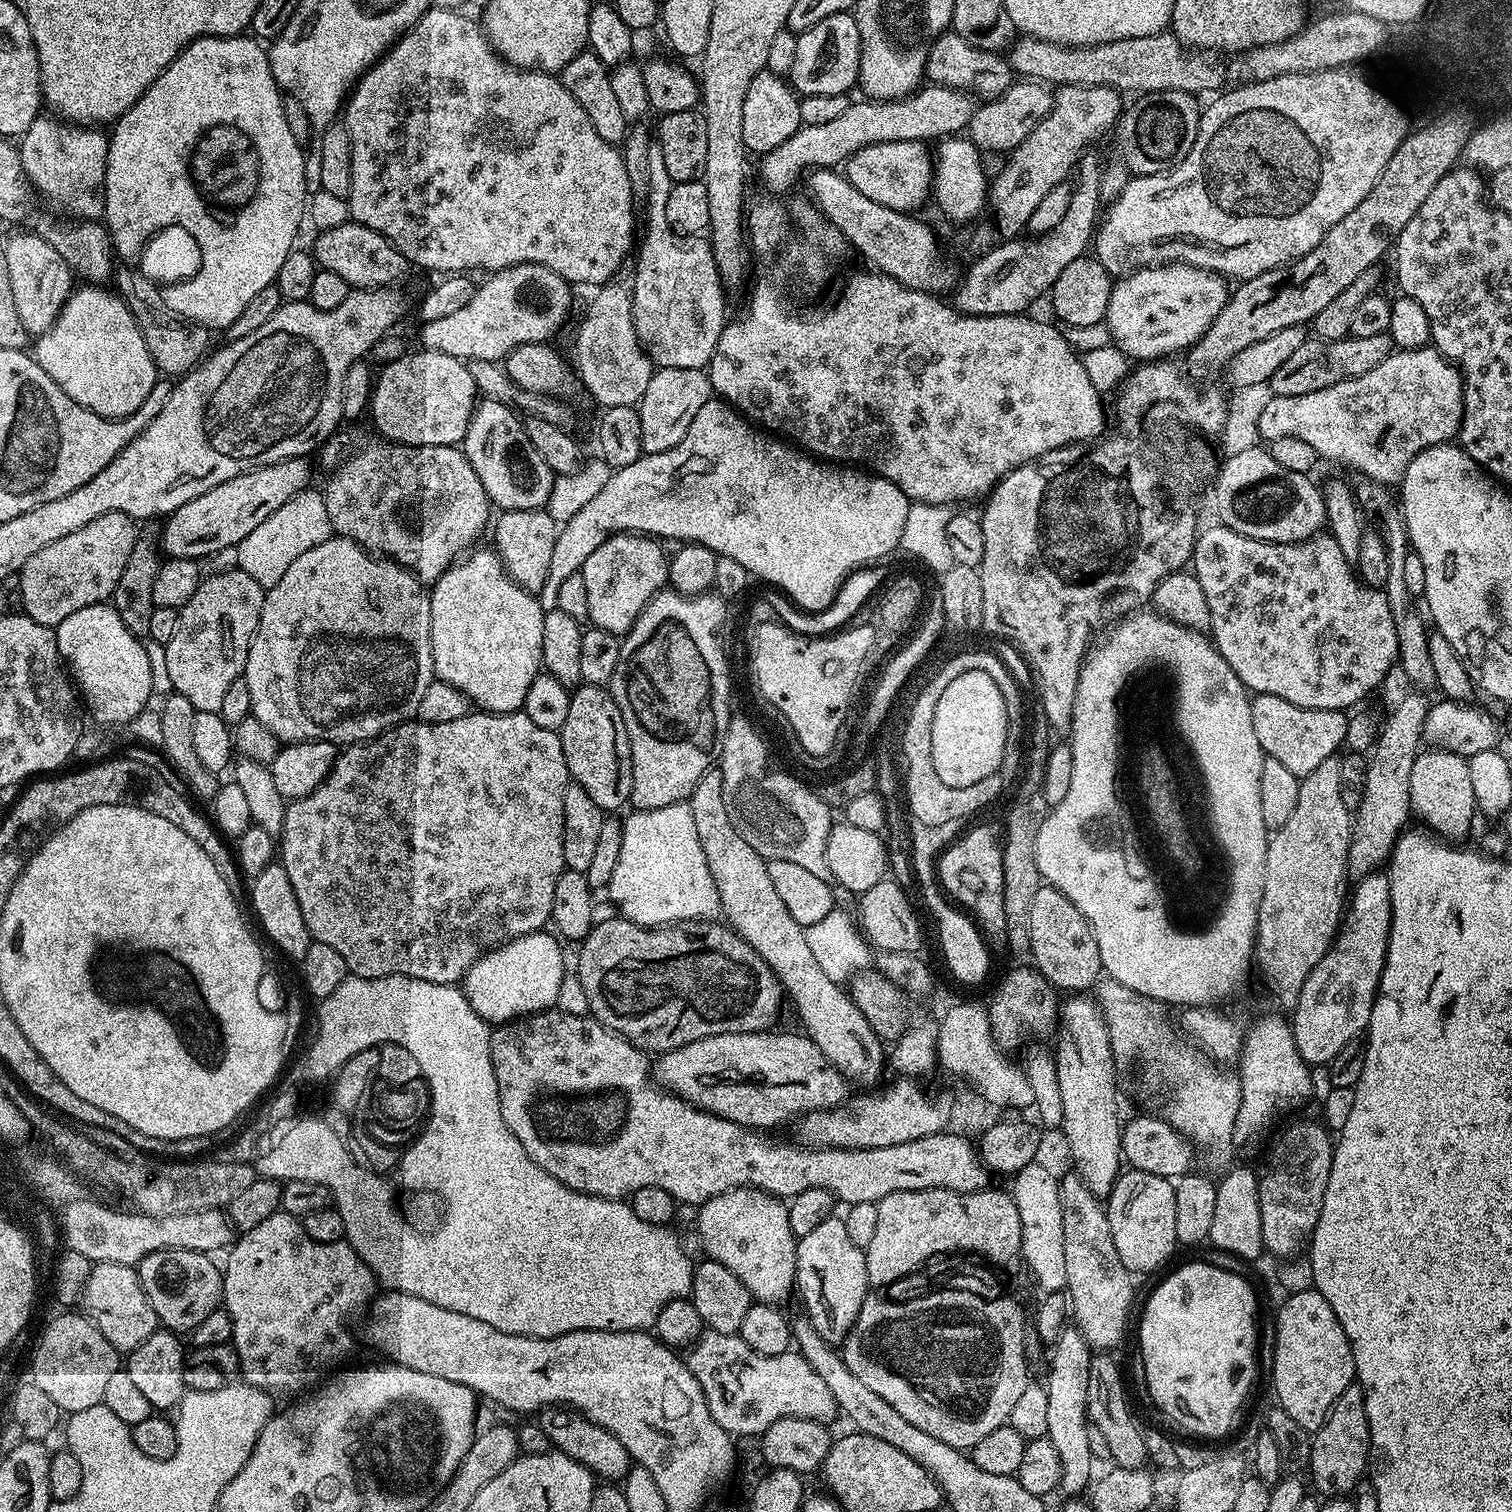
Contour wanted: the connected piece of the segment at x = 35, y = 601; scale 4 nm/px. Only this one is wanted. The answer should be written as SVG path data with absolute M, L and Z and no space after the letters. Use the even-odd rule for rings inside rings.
M111 512L102 514L102 518L94 518L94 522L82 526L82 530L74 530L74 534L66 534L66 538L58 538L58 542L50 542L50 546L42 546L42 550L31 556L18 573L20 600L24 603L23 615L29 616L34 622L45 624L47 628L55 629L74 611L105 603L118 586L118 578L122 578L126 558L130 558L130 550L134 550L137 535L137 521L121 512Z

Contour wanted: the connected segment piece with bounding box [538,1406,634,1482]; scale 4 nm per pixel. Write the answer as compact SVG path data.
M553 1406L543 1409L539 1413L538 1423L542 1430L546 1430L546 1438L550 1438L555 1451L566 1454L574 1458L586 1470L590 1470L592 1475L600 1482L620 1482L628 1475L628 1471L634 1467L632 1455L602 1426L590 1422L580 1412L577 1412L567 1406Z

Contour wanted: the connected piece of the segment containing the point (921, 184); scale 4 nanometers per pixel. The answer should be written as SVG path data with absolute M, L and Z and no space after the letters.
M922 140L871 144L848 157L846 175L854 190L878 202L878 206L912 214L917 211L915 208L923 206L924 199L927 196L929 199L933 191L934 156L929 145Z

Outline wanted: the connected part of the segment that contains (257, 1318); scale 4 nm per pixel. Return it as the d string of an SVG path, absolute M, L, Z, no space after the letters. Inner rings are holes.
M277 1210L258 1222L258 1226L243 1233L231 1245L228 1254L228 1261L222 1264L222 1307L232 1323L230 1343L240 1359L243 1383L260 1388L273 1398L288 1396L291 1392L304 1394L345 1363L343 1360L352 1352L348 1319L360 1311L361 1315L378 1292L376 1275L366 1266L366 1262L362 1262L360 1255L349 1243L314 1242L297 1217Z

